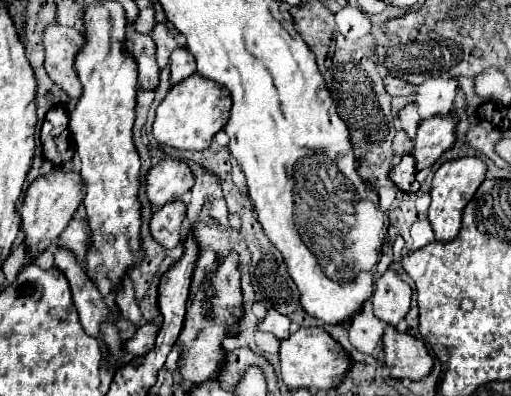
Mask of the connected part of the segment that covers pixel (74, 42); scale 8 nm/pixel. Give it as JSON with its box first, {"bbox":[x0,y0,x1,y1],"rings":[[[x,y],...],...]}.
{"bbox":[43,23,83,99],"rings":[[[57,23],[47,25],[43,31],[45,45],[45,69],[49,77],[73,99],[81,95],[81,83],[73,71],[73,55],[79,51],[83,35],[75,29],[61,27]]]}

